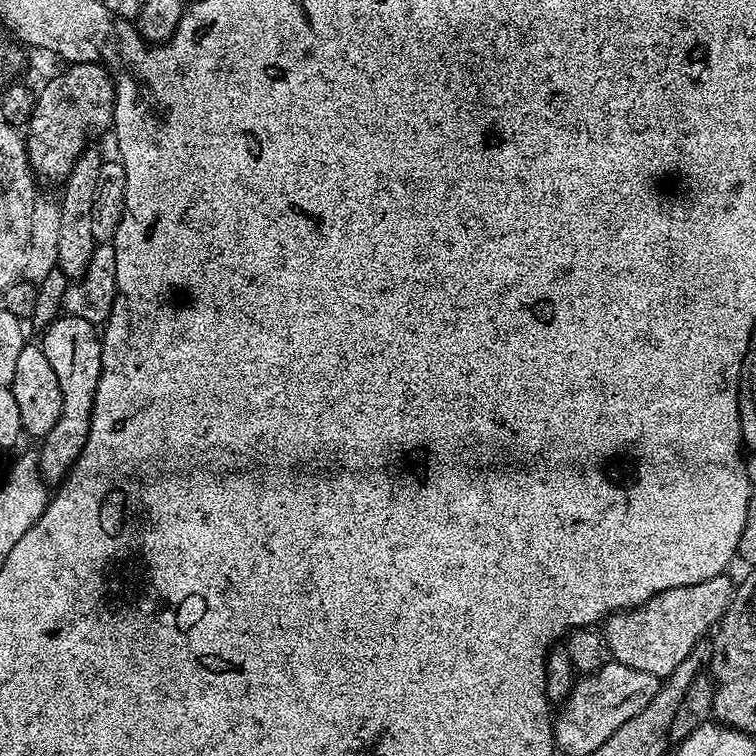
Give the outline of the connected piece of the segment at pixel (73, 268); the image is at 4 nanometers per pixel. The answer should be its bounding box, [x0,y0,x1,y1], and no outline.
[57,146,102,278]

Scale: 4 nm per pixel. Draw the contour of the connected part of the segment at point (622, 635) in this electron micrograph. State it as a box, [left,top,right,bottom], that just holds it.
[602,574,734,678]

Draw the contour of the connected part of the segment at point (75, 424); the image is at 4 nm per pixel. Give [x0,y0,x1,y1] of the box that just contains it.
[40,314,102,486]

